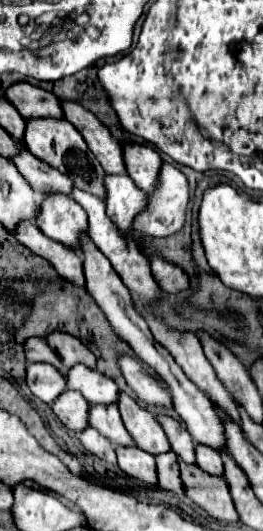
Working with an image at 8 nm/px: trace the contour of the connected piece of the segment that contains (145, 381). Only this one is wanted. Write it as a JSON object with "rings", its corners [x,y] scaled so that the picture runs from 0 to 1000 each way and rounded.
{"rings":[[[460,670],[452,674],[452,693],[460,693],[490,731],[521,742],[529,753],[544,753],[551,761],[612,765],[627,772],[658,772],[650,742],[620,727],[605,727],[605,719],[589,712],[574,712],[559,704],[559,697],[544,697],[536,682],[521,682],[490,670]]]}

